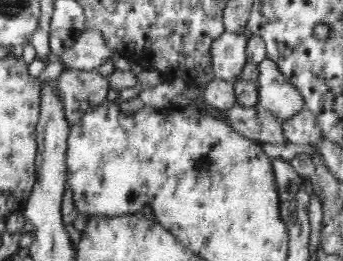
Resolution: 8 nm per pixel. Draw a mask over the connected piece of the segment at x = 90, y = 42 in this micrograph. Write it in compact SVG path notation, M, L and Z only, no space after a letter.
M85 30L76 44L60 55L61 62L65 62L67 69L93 71L105 64L112 53L99 32Z

